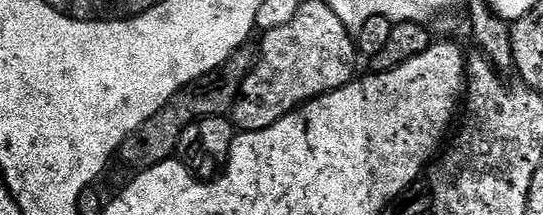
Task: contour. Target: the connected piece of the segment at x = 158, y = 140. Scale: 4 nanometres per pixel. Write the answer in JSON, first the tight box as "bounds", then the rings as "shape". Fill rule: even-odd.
{"bounds":[118,45,256,172],"shape":[[[251,45],[240,47],[220,67],[203,75],[197,81],[193,81],[190,87],[185,87],[173,97],[169,97],[167,104],[157,113],[153,113],[153,117],[149,117],[149,121],[145,121],[145,125],[141,125],[133,133],[129,133],[126,141],[119,146],[118,158],[123,158],[125,166],[135,167],[136,172],[144,171],[172,158],[179,150],[181,133],[185,133],[185,129],[189,125],[193,125],[199,119],[206,119],[208,115],[227,117],[232,114],[245,77],[255,68],[256,62],[256,48],[251,48]]]}

